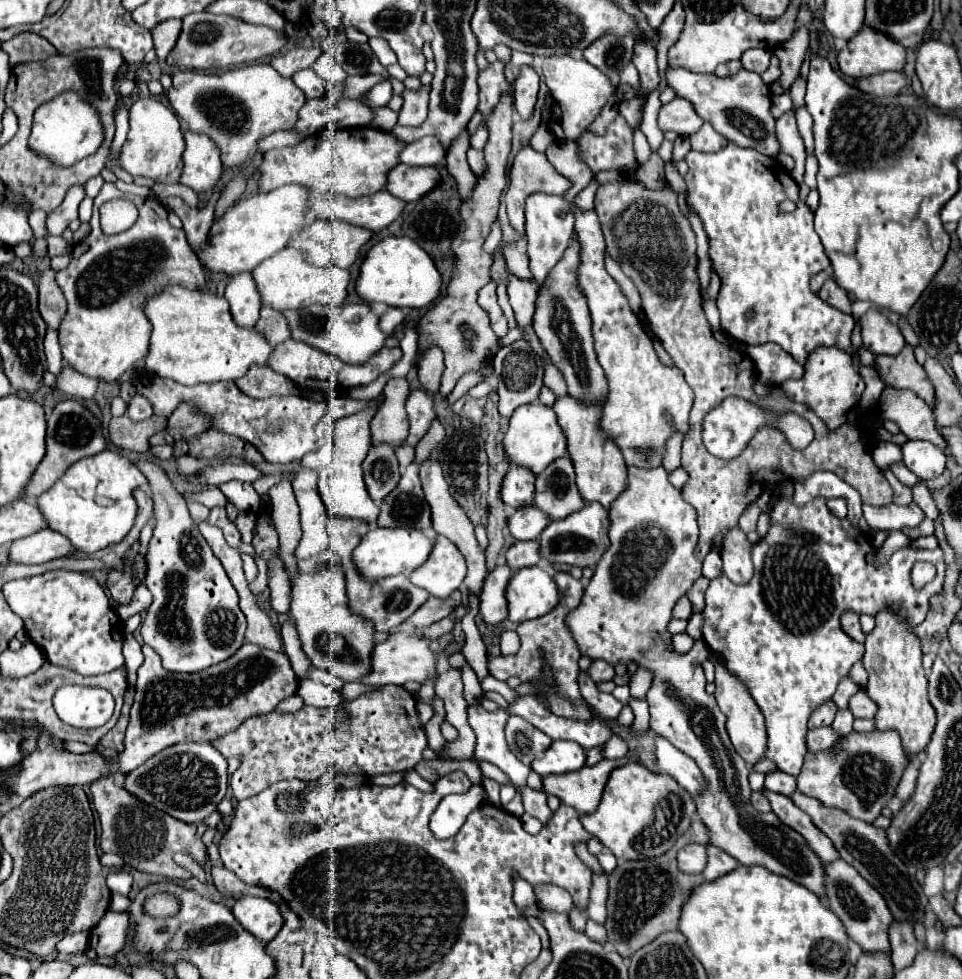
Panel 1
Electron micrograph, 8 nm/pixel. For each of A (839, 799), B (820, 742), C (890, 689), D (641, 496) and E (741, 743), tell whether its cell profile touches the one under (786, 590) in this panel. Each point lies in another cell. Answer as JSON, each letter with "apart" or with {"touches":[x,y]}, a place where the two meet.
{"A":{"touches":[802,764]},"B":{"touches":[805,741]},"C":{"touches":[896,616]},"D":{"touches":[707,645]},"E":{"touches":[749,693]}}

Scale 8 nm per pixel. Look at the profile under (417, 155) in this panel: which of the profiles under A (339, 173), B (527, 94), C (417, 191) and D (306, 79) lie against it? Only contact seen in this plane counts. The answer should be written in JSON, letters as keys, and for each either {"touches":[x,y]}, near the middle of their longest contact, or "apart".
{"A":{"touches":[399,154]},"B":"apart","C":{"touches":[416,165]},"D":"apart"}

